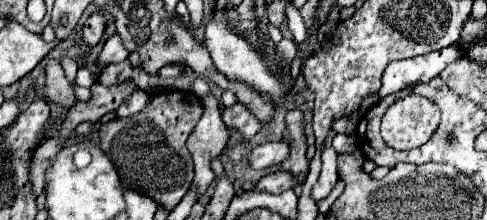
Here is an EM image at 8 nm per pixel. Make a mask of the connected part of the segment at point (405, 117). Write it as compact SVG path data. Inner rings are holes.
M408 94L396 100L382 118L382 138L396 150L412 150L430 140L440 124L440 110L430 100Z

